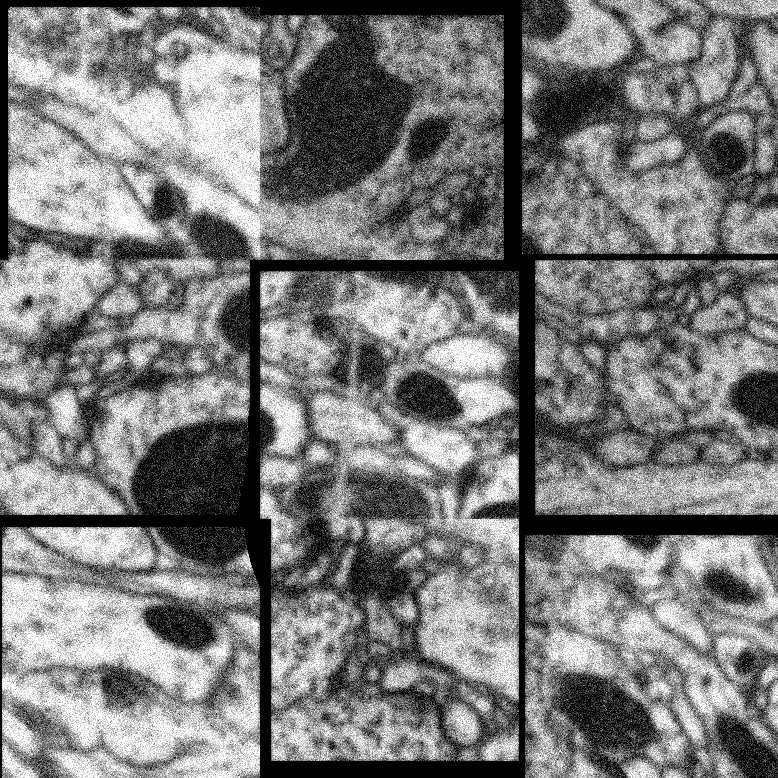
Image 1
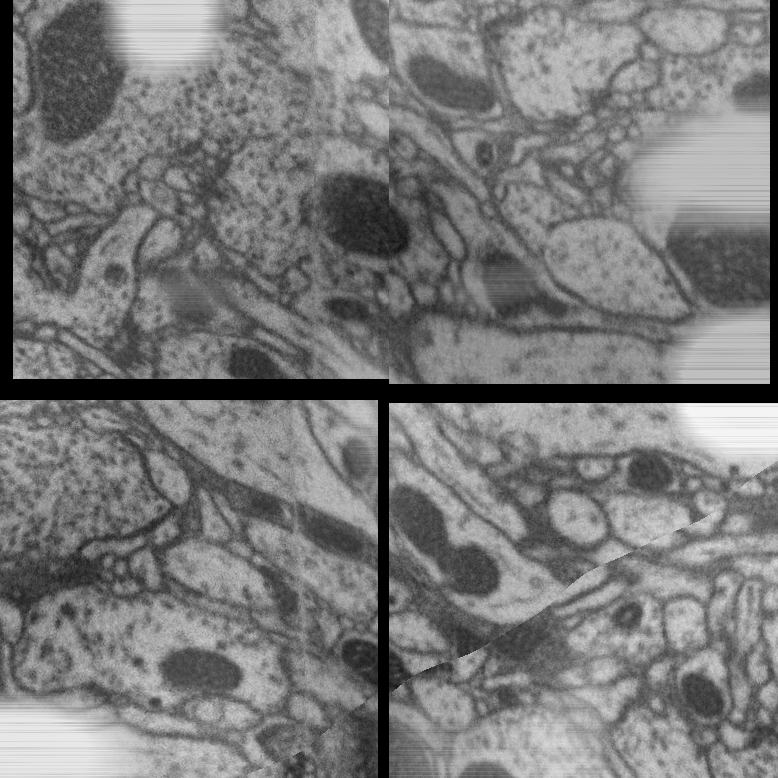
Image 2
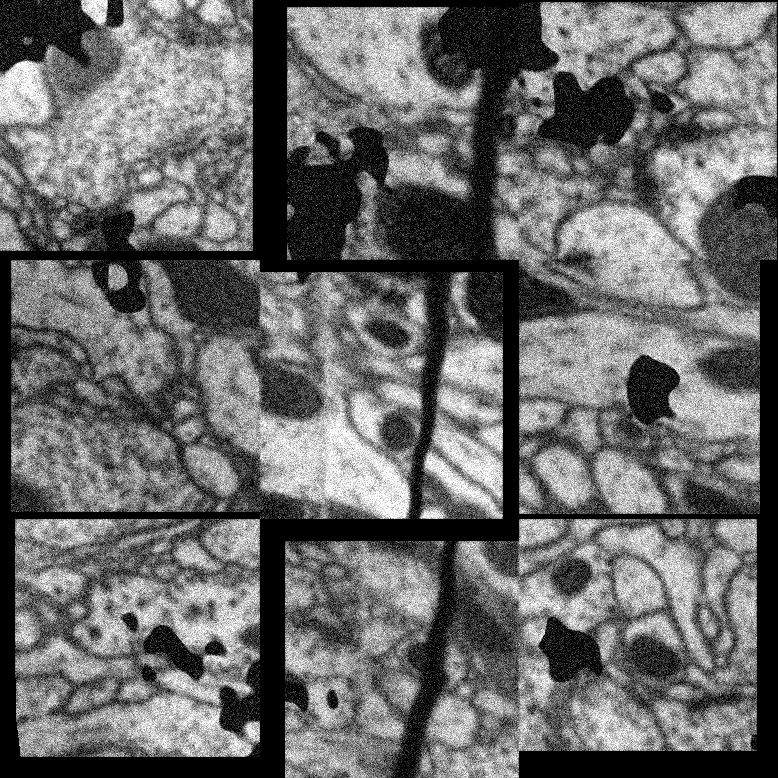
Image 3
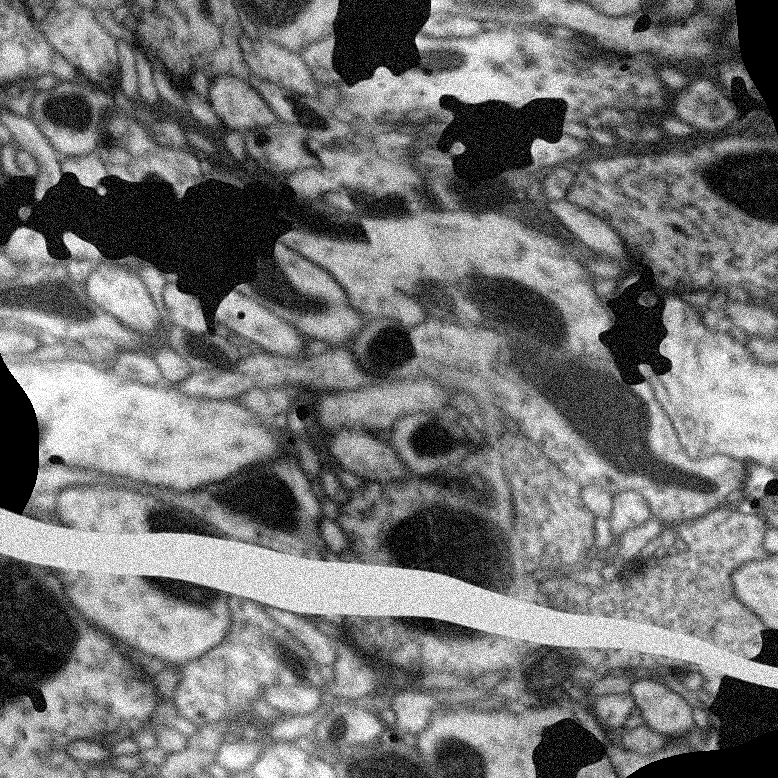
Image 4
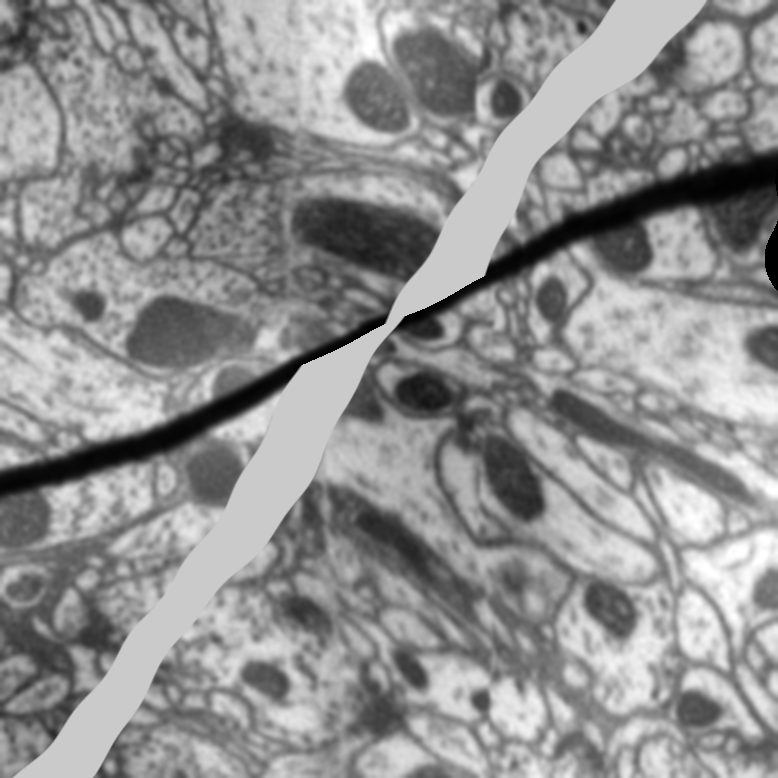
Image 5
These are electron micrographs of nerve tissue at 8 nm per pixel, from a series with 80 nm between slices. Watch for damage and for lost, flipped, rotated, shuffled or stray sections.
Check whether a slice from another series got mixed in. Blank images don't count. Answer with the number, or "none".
none

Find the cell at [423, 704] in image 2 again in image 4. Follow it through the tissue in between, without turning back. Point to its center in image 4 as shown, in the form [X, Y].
[234, 102]

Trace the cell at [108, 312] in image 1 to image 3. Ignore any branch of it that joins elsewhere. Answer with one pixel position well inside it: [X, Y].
[667, 68]

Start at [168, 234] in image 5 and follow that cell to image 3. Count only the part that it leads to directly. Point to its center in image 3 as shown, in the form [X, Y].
[183, 220]

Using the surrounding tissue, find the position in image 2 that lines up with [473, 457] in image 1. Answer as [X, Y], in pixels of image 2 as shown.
[455, 712]

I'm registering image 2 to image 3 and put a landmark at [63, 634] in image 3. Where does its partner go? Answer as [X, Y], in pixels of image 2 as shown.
[3, 663]

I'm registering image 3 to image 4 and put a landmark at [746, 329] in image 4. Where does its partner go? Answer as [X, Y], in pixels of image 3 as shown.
[73, 371]

